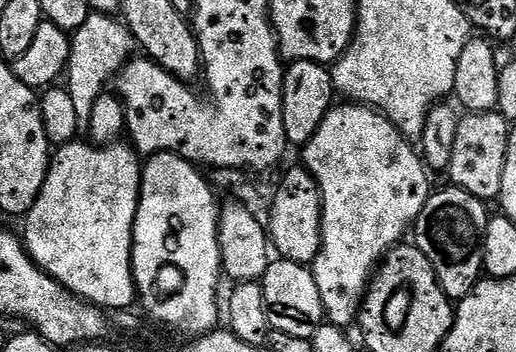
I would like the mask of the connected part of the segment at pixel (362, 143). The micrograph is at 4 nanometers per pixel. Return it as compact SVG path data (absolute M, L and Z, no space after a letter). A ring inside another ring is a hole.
M343 102L331 107L317 134L302 149L302 163L313 174L323 199L323 241L313 265L315 281L317 290L321 290L326 319L338 328L350 329L350 324L352 327L358 321L371 277L383 257L406 237L403 236L406 232L408 235L414 229L425 202L431 197L429 169L420 149L411 144L414 143L382 112L365 104Z

